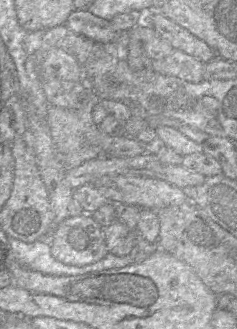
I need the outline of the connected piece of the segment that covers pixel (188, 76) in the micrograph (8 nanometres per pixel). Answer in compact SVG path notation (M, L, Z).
M174 50L169 56L153 61L153 68L156 73L190 83L200 83L204 80L205 63L180 50Z

